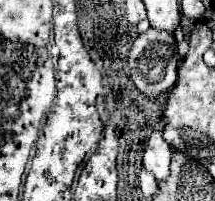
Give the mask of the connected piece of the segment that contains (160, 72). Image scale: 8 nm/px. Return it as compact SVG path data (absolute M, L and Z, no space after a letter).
M149 28L147 32L139 34L129 50L129 66L131 66L131 80L135 80L135 86L147 94L149 98L159 96L161 92L167 92L175 80L177 80L177 64L179 64L179 54L177 54L177 42L175 36L163 30L153 30Z

